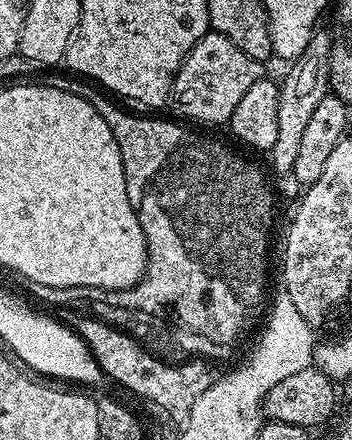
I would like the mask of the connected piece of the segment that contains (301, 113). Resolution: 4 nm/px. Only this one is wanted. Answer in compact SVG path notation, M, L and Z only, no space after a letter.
M316 29L315 35L309 40L309 48L301 52L294 62L286 67L287 75L279 82L279 99L277 100L277 140L269 152L271 166L279 174L291 174L293 164L297 160L297 151L309 125L309 119L321 100L328 97L331 85L331 40L330 29Z

